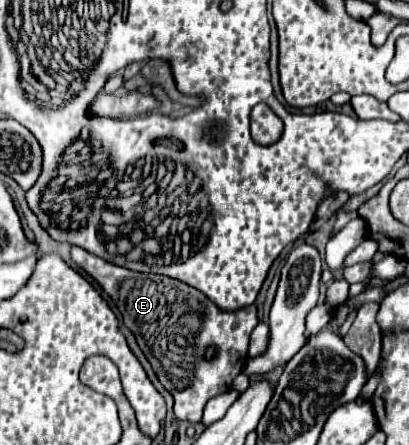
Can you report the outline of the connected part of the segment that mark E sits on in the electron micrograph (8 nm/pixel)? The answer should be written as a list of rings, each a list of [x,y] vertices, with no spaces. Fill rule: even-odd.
[[[79,247],[71,249],[71,257],[109,293],[119,307],[123,323],[133,331],[157,379],[173,395],[175,417],[199,423],[205,403],[231,389],[233,379],[243,371],[249,335],[259,323],[255,305],[221,311],[201,291],[177,279],[153,273],[135,273],[107,263],[105,259]]]

